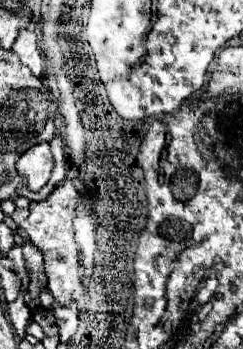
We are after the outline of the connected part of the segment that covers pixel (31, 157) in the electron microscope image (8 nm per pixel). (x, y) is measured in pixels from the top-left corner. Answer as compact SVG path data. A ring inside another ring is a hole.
M36 144L32 148L28 148L16 162L16 172L26 180L28 190L32 192L40 192L46 182L50 180L52 174L52 152L50 152L50 144Z

